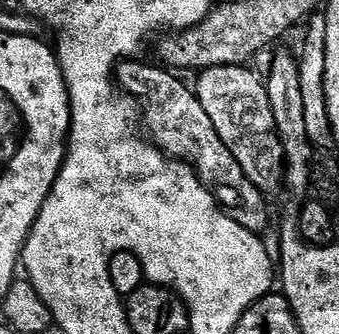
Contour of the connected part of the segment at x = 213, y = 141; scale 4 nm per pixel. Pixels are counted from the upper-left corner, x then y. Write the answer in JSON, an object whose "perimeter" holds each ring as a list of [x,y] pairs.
{"perimeter":[[[123,61],[117,68],[117,83],[139,105],[141,127],[146,138],[154,143],[164,155],[188,167],[195,168],[195,176],[202,181],[220,207],[231,216],[237,225],[256,233],[263,233],[267,227],[267,203],[264,192],[258,191],[245,177],[237,157],[225,149],[225,141],[217,137],[209,113],[201,106],[194,90],[182,83],[178,74],[162,66],[150,67],[140,61]]]}

